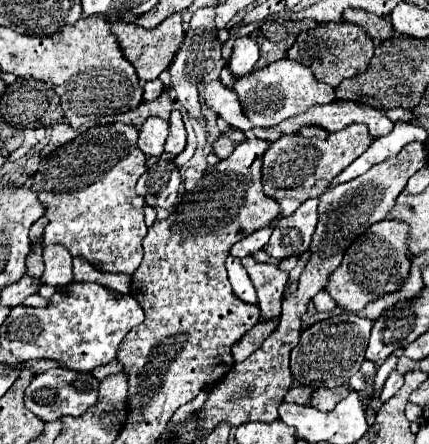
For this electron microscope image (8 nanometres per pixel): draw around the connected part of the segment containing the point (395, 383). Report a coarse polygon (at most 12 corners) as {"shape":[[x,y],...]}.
{"shape":[[397,370],[389,374],[381,396],[385,404],[401,386],[403,374]]}

